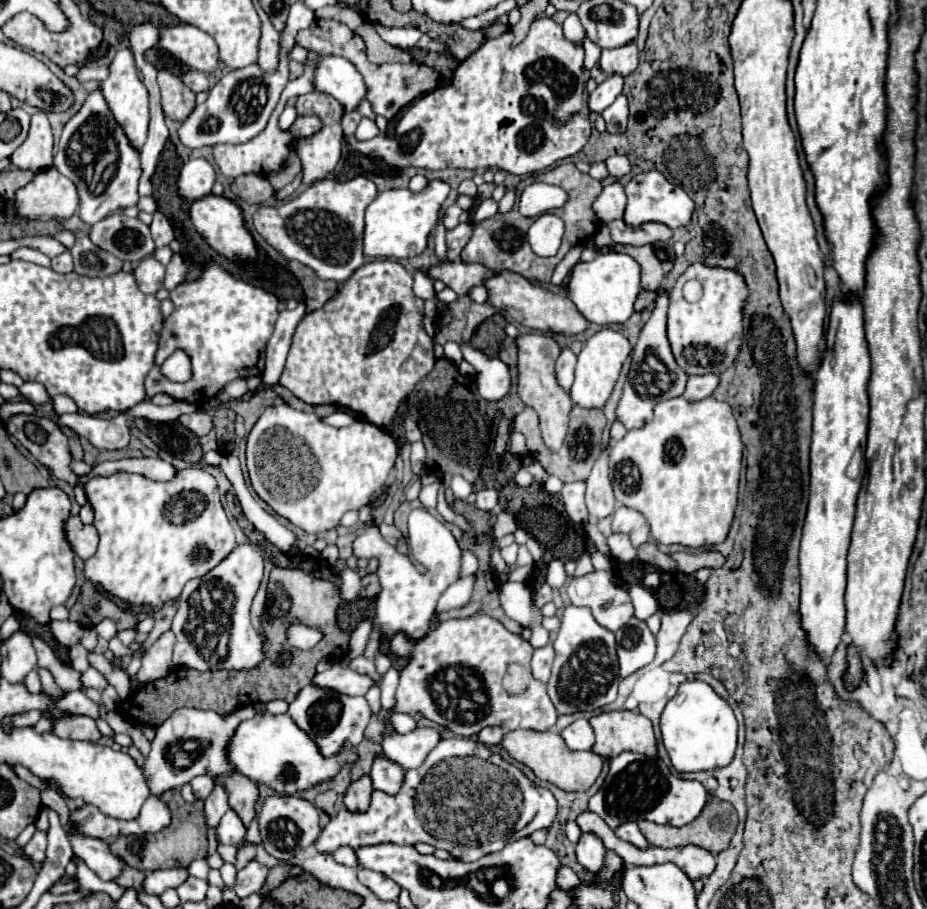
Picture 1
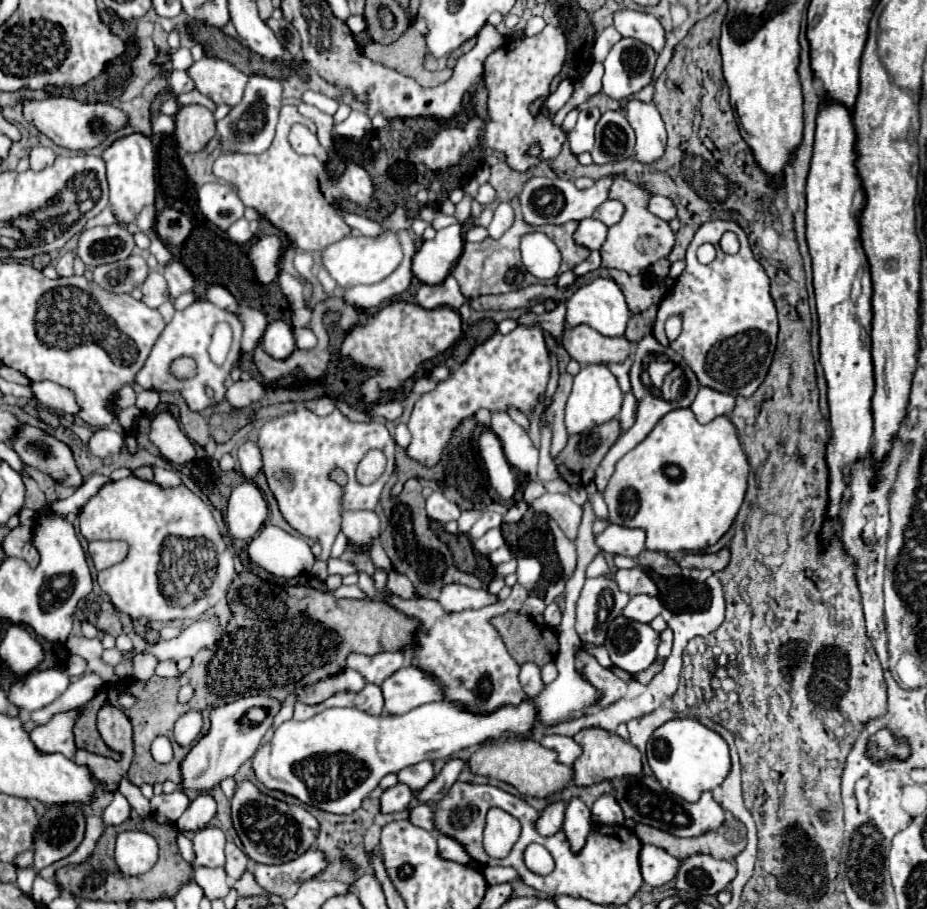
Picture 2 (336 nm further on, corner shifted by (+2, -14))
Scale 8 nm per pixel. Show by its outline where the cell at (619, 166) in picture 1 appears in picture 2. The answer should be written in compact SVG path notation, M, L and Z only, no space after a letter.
M653 194L651 198L649 198L649 210L655 214L655 216L659 216L659 218L663 218L663 220L673 220L675 218L675 214L677 214L677 210L675 210L675 206L673 206L673 202L669 200L669 198L665 198L665 196L657 196L657 194Z

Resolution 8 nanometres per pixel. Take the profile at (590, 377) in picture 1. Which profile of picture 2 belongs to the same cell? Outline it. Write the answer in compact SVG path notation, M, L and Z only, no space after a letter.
M589 364L583 366L579 370L579 374L575 376L573 382L573 390L569 394L567 400L567 408L565 408L565 426L569 434L579 434L583 430L595 428L607 420L617 418L619 410L621 410L621 402L623 402L623 392L617 384L617 378L611 374L607 364Z

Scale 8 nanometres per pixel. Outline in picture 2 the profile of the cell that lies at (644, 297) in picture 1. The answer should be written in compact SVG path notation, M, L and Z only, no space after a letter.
M655 304L651 308L647 308L645 312L633 314L631 320L629 320L629 326L625 330L625 338L629 342L639 342L645 334L649 334L653 330L653 324L655 324L655 314L657 314Z

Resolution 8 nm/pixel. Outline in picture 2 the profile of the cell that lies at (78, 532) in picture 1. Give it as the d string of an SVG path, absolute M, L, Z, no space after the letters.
M95 540L89 542L89 556L97 570L105 570L115 566L127 556L127 544L113 540Z

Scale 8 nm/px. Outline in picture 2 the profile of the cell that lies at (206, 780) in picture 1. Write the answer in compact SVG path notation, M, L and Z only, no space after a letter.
M175 790L173 794L161 794L151 798L151 812L157 822L175 824L177 818L191 806L191 798L183 790Z

